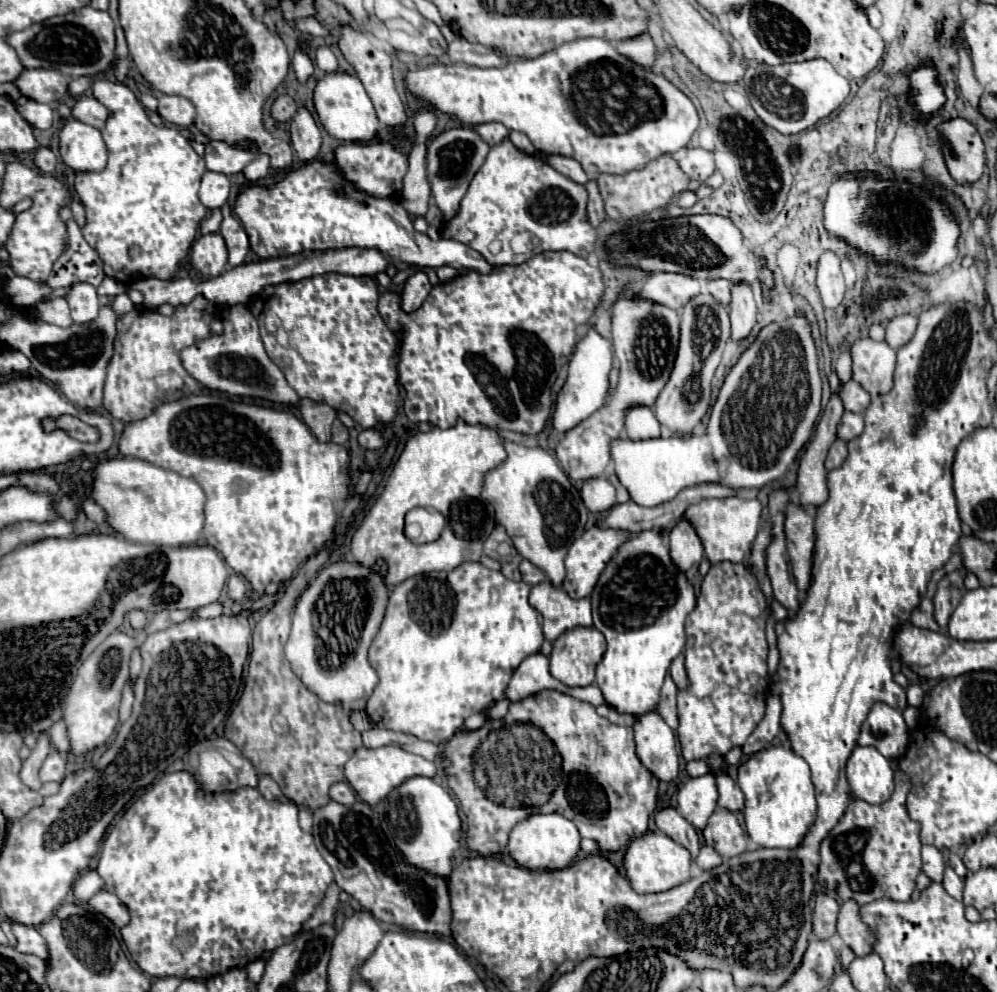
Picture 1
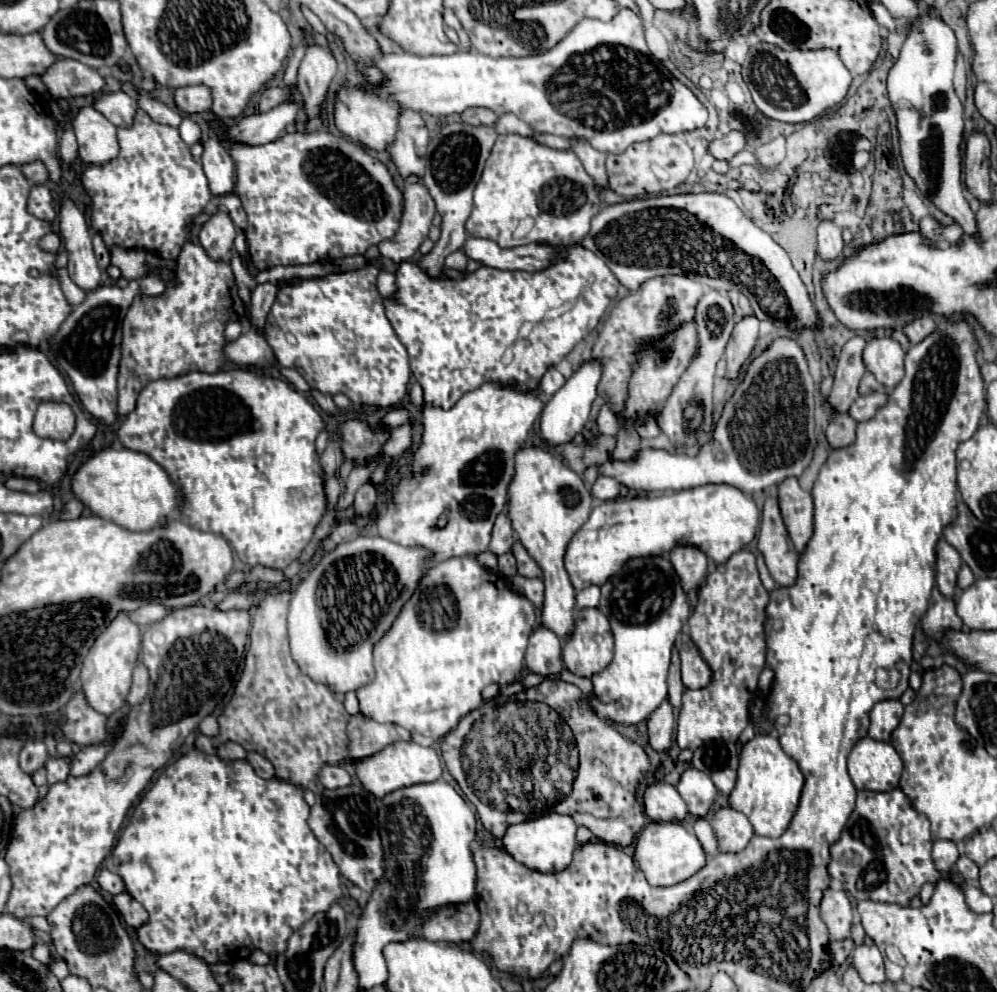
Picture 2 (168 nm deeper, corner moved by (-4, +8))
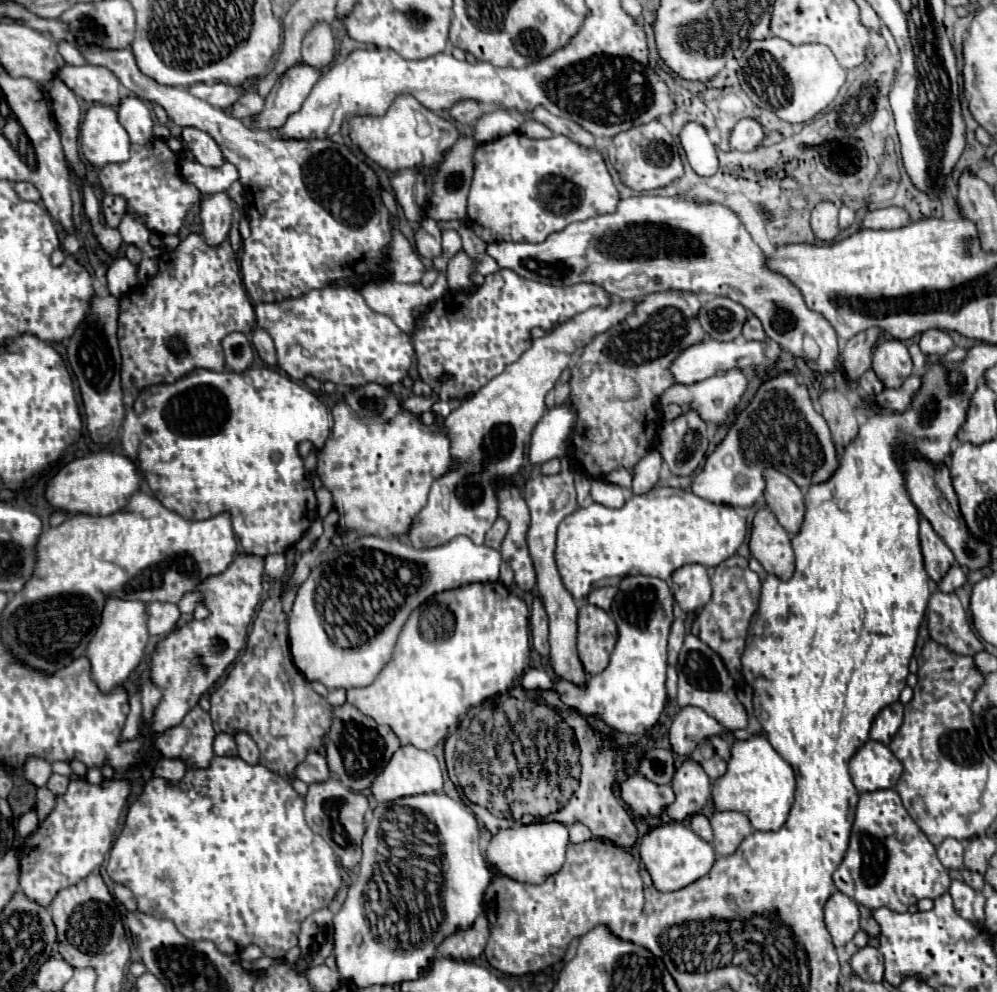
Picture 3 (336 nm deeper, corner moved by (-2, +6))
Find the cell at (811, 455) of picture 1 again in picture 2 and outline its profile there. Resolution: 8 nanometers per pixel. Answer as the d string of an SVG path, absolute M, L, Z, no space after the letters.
M862 336L850 338L840 354L838 368L834 374L834 388L828 398L828 402L838 408L838 412L848 412L850 404L858 398L858 382L866 372L862 350L866 346L866 340Z

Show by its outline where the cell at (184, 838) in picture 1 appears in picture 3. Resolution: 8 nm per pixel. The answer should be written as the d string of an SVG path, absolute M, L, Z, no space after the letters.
M214 756L208 768L188 768L188 772L184 774L184 778L178 784L172 784L164 778L152 778L144 786L144 792L140 794L140 798L128 808L124 828L112 846L106 872L114 882L124 884L134 892L140 912L152 914L156 918L172 920L176 924L176 928L180 930L180 934L184 934L188 940L192 940L192 942L210 940L216 944L216 948L222 954L238 954L246 946L256 944L270 958L284 956L288 950L292 950L298 944L298 932L300 932L300 924L304 922L304 918L308 918L308 914L312 914L320 908L326 908L334 900L334 896L342 884L338 858L332 852L332 848L308 828L308 824L304 820L304 798L292 788L292 782L282 778L280 774L270 772L262 764L250 766L238 756L236 758Z

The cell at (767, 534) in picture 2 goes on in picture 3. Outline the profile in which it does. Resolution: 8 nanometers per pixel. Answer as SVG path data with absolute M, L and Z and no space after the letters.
M760 508L752 522L750 552L764 566L764 570L780 580L788 580L794 574L794 554L790 534L778 524L776 516L768 508Z

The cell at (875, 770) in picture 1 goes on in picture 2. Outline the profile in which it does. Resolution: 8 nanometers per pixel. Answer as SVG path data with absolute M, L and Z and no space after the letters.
M862 738L848 756L848 772L858 790L888 792L898 788L902 760L888 742Z

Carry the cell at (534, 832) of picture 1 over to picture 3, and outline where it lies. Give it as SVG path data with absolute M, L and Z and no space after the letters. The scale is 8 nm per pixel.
M538 822L538 824L500 830L496 836L492 836L486 856L488 856L488 862L492 862L496 866L496 870L500 870L502 874L506 874L518 882L540 884L562 868L568 844L570 844L570 836L568 836L568 828L564 824Z

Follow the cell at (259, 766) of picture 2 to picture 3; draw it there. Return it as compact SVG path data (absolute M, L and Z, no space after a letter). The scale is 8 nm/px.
M236 734L234 740L238 744L238 756L244 762L248 762L248 764L260 764L260 750L258 750L256 742L248 734Z

